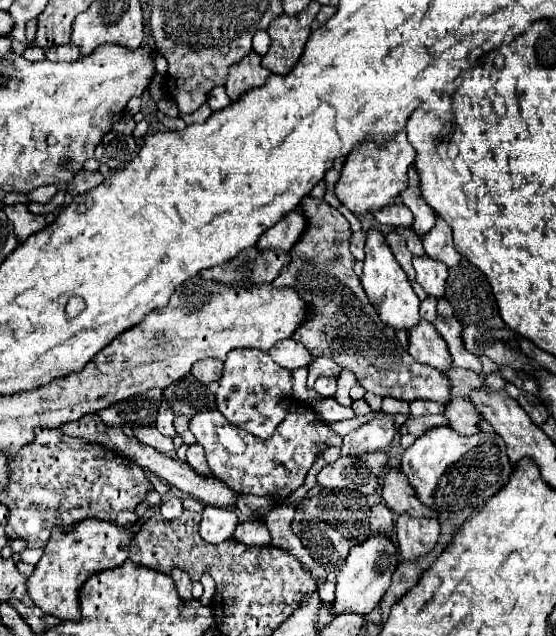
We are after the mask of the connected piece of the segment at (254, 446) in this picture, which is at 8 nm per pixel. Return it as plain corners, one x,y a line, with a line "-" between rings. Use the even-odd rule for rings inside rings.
295,404
295,408
289,410
287,420
279,424
271,440
255,440
255,436
251,436
249,432
227,424
225,416
219,410
195,414
195,418
191,418
189,428
195,440
203,446
207,464
217,480
225,482
237,494
273,494
275,504
283,504
287,496
291,496
303,484
305,474
317,460
319,452
329,446
341,444
341,436
333,432
327,424
319,422
315,412
305,404

